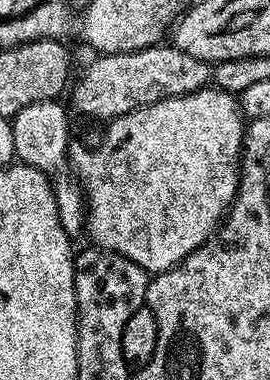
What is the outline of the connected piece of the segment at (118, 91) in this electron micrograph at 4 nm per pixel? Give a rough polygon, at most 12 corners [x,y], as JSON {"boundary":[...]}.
{"boundary":[[154,46],[90,62],[71,108],[104,122],[197,92],[206,61]]}

